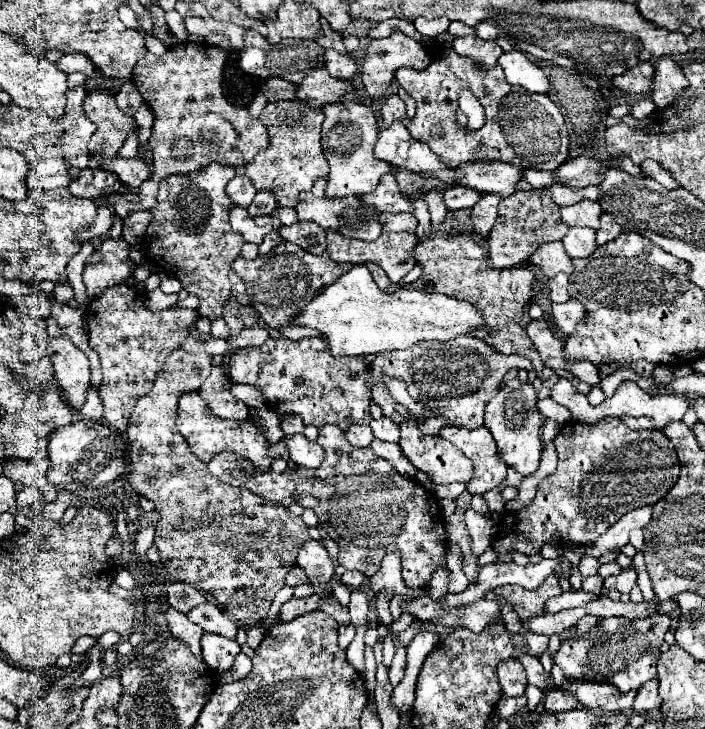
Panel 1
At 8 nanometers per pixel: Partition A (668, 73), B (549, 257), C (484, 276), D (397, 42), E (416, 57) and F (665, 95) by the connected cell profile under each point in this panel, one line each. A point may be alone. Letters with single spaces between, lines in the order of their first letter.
A F
B
C
D E

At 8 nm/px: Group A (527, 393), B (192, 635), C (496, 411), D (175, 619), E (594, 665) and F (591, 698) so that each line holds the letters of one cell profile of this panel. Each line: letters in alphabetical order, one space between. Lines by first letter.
A C
B D
E
F

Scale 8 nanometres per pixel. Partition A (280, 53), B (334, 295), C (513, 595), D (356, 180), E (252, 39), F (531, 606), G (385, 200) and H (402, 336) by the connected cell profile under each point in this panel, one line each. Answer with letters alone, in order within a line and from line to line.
A E
B H
C F
D
G

